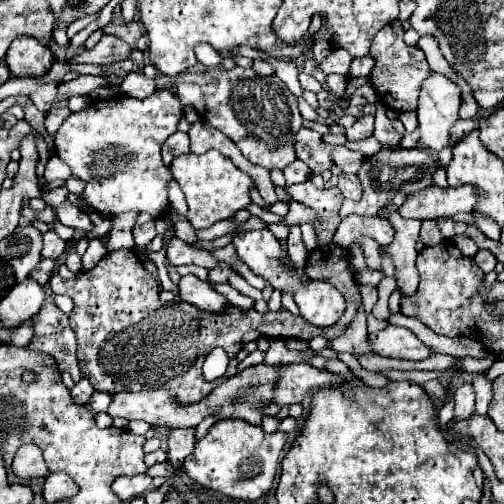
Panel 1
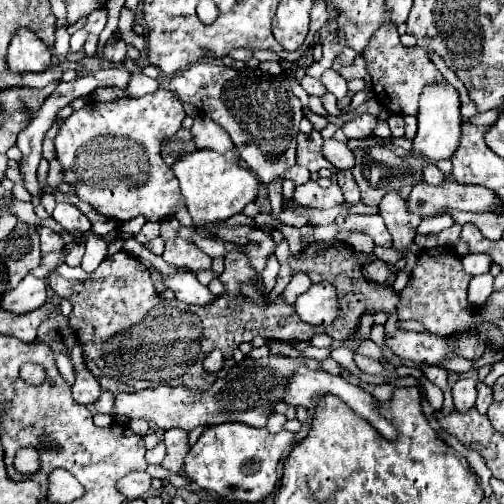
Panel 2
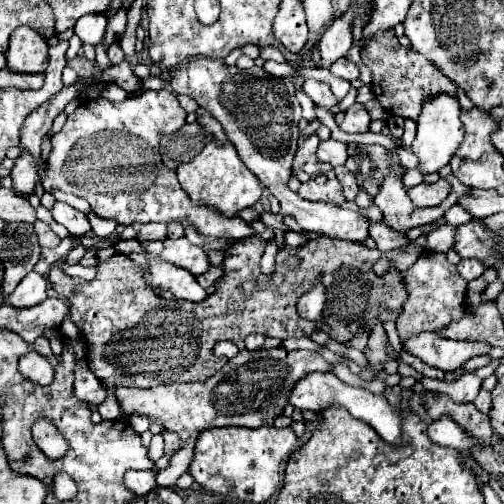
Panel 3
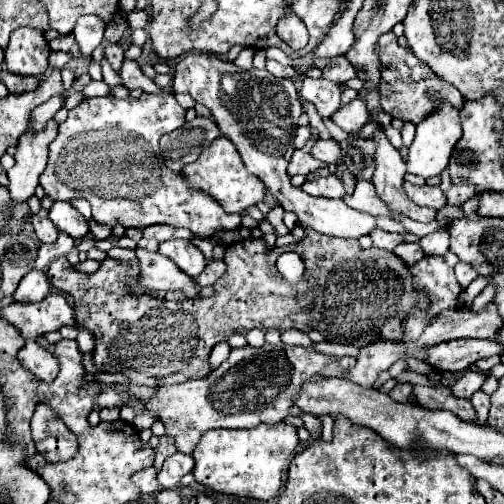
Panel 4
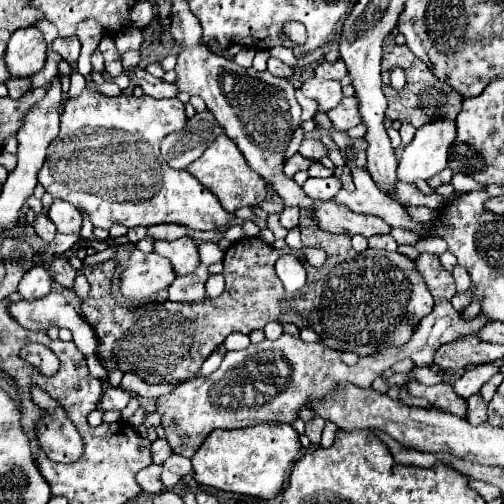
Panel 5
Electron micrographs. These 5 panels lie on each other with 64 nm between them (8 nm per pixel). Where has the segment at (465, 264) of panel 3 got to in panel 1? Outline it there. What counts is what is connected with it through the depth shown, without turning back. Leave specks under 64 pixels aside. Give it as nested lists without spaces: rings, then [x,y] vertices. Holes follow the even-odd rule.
[[[480,250],[474,258],[474,264],[482,270],[482,272],[492,272],[494,270],[494,266],[496,266],[496,258],[494,258],[494,254],[492,252],[488,252],[488,250]]]

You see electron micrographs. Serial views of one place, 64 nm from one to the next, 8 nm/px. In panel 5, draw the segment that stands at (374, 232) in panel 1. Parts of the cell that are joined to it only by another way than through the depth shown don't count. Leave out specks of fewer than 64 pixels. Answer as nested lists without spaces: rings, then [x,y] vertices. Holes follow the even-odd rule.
[[[388,234],[388,236],[372,236],[368,240],[368,246],[370,248],[376,248],[376,250],[390,250],[390,252],[396,252],[398,244],[394,242],[394,238]]]

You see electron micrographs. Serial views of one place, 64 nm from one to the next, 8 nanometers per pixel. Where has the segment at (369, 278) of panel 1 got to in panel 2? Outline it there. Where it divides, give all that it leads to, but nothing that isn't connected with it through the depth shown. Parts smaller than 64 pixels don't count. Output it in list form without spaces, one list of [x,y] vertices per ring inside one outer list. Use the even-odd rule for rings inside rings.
[[[374,260],[374,262],[370,262],[366,268],[364,268],[364,276],[368,278],[368,280],[372,280],[372,282],[386,282],[390,276],[394,276],[396,274],[396,266],[392,266],[392,264],[388,264],[388,262],[384,262],[384,260]]]

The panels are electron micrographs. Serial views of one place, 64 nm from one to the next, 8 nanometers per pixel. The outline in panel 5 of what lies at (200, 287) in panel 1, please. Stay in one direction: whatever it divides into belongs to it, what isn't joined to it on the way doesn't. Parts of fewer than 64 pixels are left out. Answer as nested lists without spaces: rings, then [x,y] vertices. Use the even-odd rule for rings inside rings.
[[[134,248],[120,274],[118,290],[128,306],[142,306],[150,302],[152,294],[168,288],[174,278],[172,264],[164,256],[158,256],[156,252],[144,254]]]

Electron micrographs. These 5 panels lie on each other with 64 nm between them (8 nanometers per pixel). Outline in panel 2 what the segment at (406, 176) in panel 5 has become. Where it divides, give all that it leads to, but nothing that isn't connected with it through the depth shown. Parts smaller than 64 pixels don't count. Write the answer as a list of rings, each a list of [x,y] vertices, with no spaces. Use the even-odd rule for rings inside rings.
[[[450,84],[440,86],[426,86],[420,96],[420,110],[418,110],[418,134],[412,142],[412,150],[418,152],[426,162],[438,164],[440,160],[450,160],[460,144],[460,100],[458,92]]]

